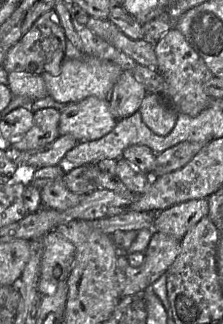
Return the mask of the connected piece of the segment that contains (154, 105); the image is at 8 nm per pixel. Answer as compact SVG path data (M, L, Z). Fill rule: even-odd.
M147 93L139 109L145 125L158 136L174 129L178 112L161 96Z

